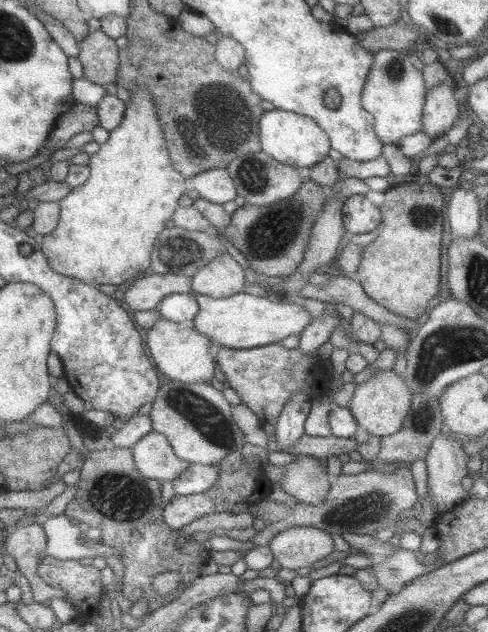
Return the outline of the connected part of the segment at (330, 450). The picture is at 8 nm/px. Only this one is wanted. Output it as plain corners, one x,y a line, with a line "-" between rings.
304,433
294,445
290,445
286,449
286,452
326,459
330,455
338,457
340,454
348,454
351,450
358,450
358,440
355,440
354,437
340,438
333,434
330,436
308,436

